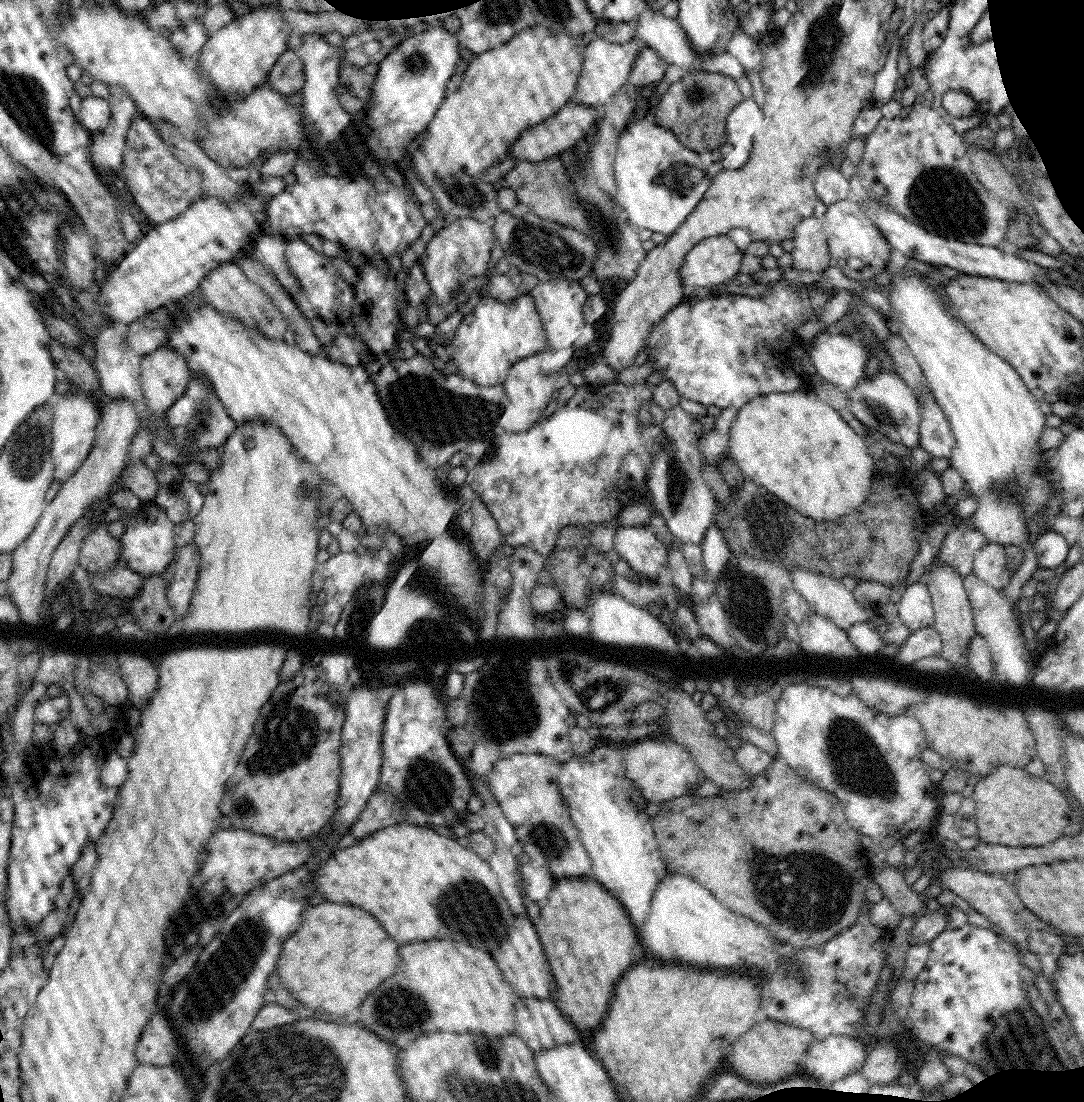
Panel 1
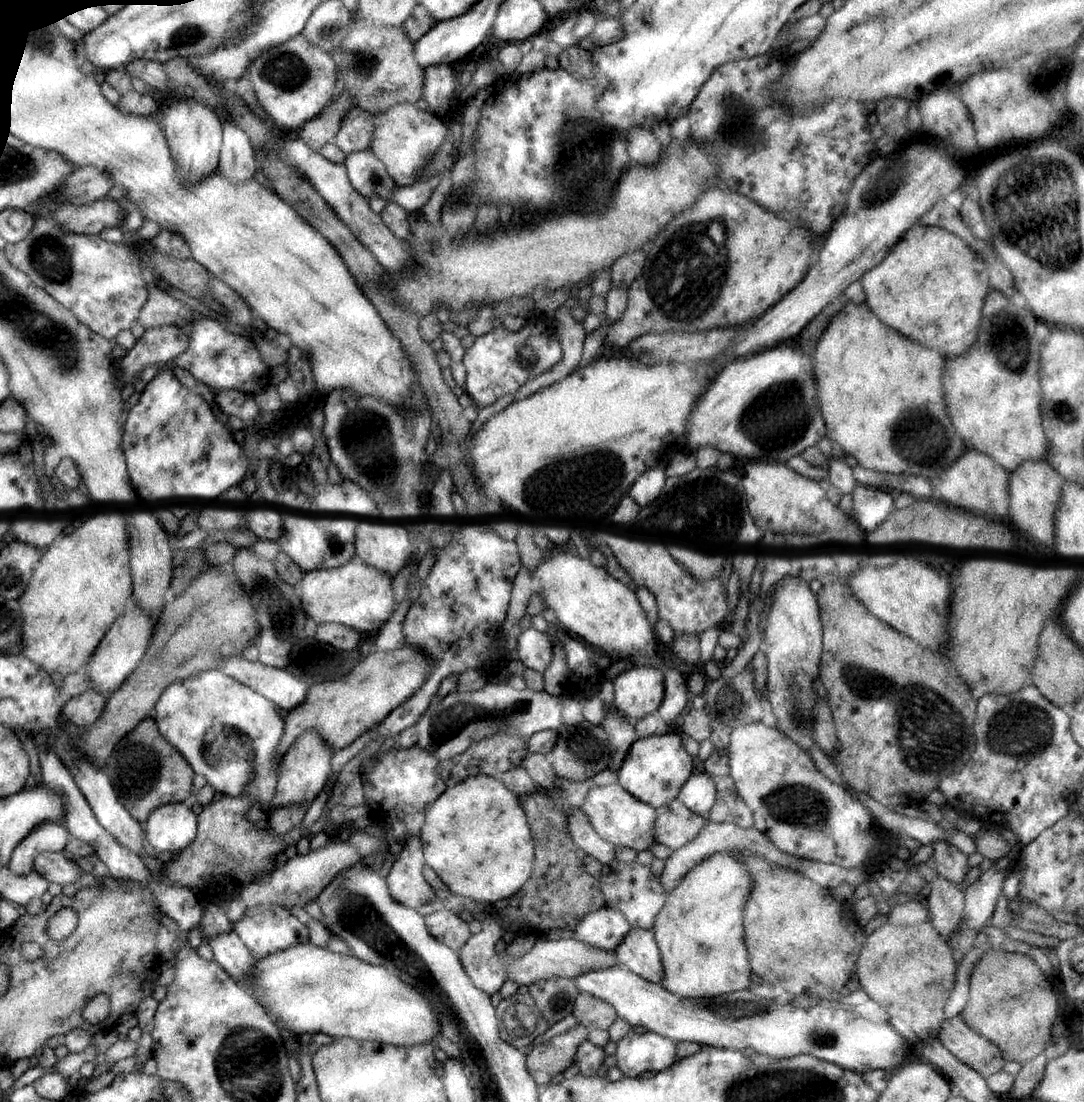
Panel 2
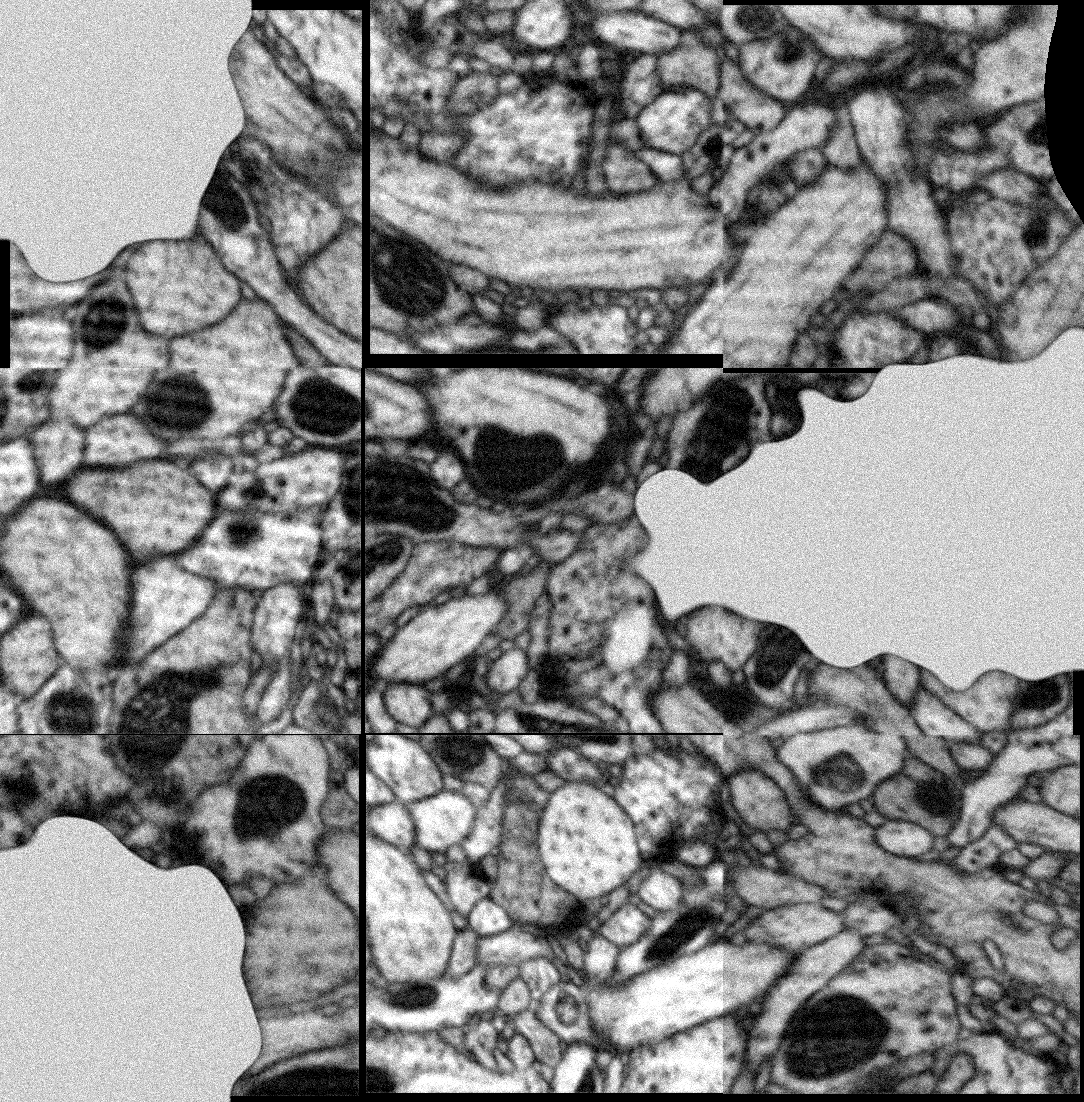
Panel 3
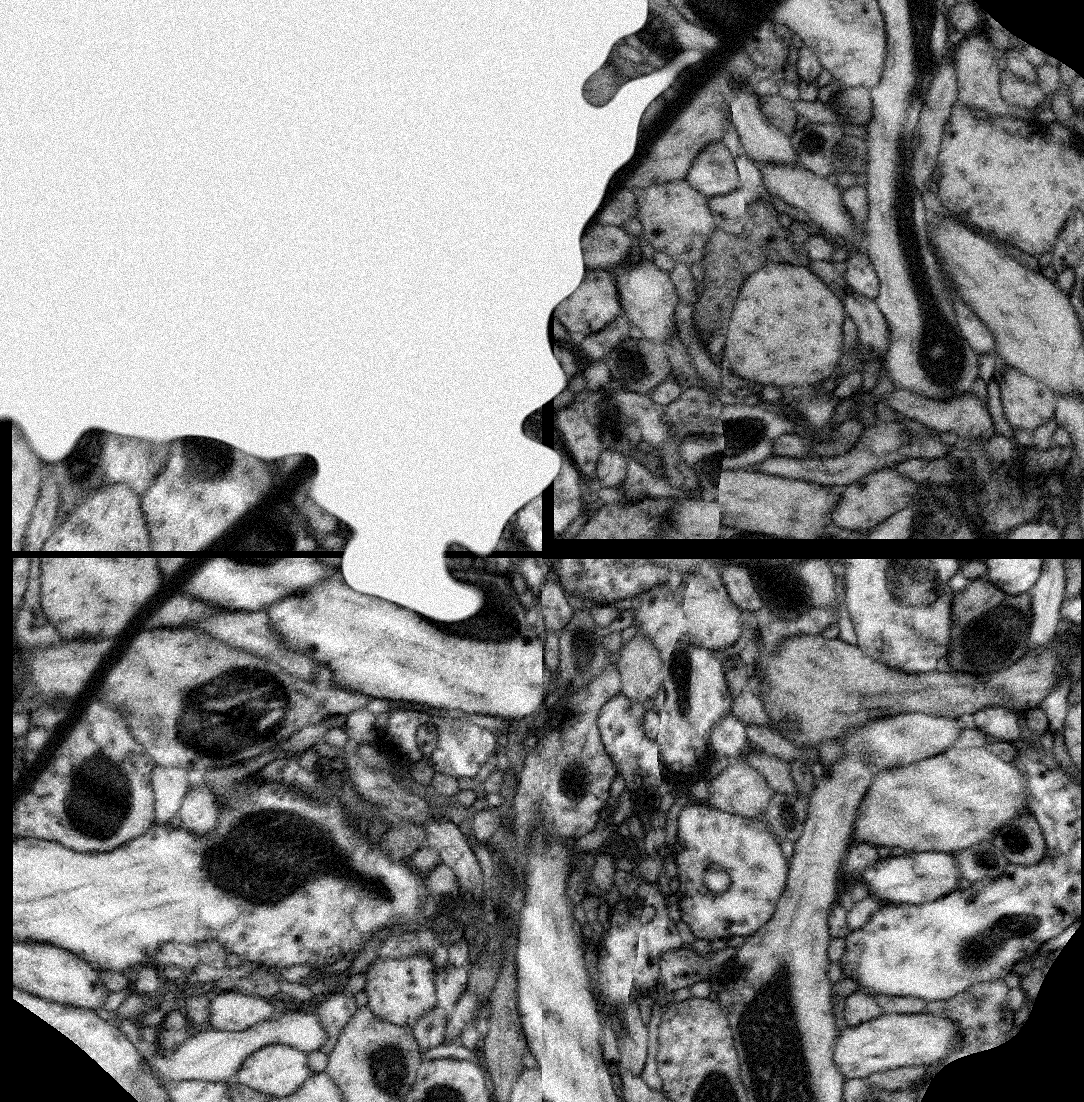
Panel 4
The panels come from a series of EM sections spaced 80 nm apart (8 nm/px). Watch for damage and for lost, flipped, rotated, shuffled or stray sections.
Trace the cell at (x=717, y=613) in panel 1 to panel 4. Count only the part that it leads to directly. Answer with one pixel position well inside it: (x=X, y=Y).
(x=597, y=347)

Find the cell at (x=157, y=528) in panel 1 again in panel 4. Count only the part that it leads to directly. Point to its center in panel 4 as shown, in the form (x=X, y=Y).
(x=400, y=991)

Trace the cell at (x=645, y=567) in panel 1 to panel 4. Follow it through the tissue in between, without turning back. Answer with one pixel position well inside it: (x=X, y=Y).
(x=612, y=468)

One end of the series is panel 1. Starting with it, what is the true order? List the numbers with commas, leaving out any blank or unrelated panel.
1, 3, 2, 4

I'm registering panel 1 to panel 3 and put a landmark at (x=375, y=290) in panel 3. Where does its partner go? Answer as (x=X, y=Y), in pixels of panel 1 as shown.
(x=298, y=772)

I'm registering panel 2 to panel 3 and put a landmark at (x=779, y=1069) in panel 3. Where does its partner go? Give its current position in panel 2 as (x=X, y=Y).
(x=286, y=1089)

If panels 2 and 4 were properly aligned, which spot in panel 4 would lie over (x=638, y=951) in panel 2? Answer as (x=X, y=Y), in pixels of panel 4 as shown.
(x=713, y=169)

